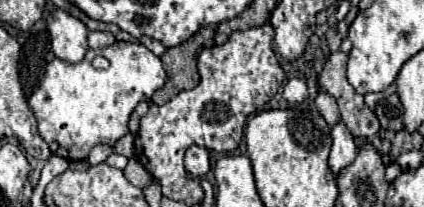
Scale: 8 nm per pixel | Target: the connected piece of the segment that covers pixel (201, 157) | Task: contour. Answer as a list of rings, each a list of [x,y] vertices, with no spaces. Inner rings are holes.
[[[192,146],[186,150],[184,156],[184,166],[190,172],[192,178],[202,178],[208,174],[210,170],[210,154],[206,148],[202,146]]]

